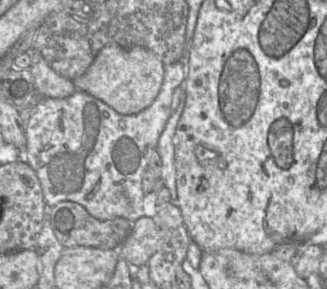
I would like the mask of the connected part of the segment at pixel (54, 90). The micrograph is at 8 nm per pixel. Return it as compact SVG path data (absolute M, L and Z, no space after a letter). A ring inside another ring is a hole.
M35 49L26 51L31 56L30 71L36 90L43 97L62 99L71 96L77 89L73 82L57 74Z

